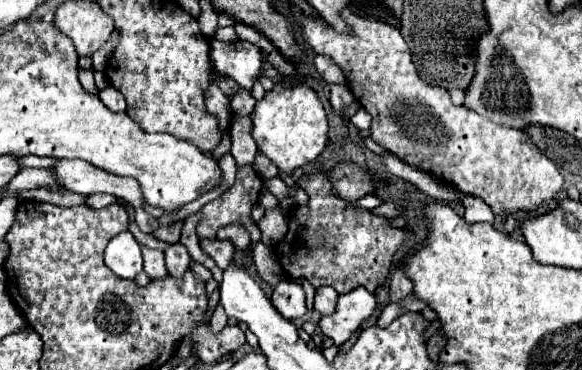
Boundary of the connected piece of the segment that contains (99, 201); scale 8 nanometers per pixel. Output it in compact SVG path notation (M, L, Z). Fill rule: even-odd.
M89 194L89 198L87 198L87 204L93 208L105 208L113 202L117 202L117 198L113 194Z

